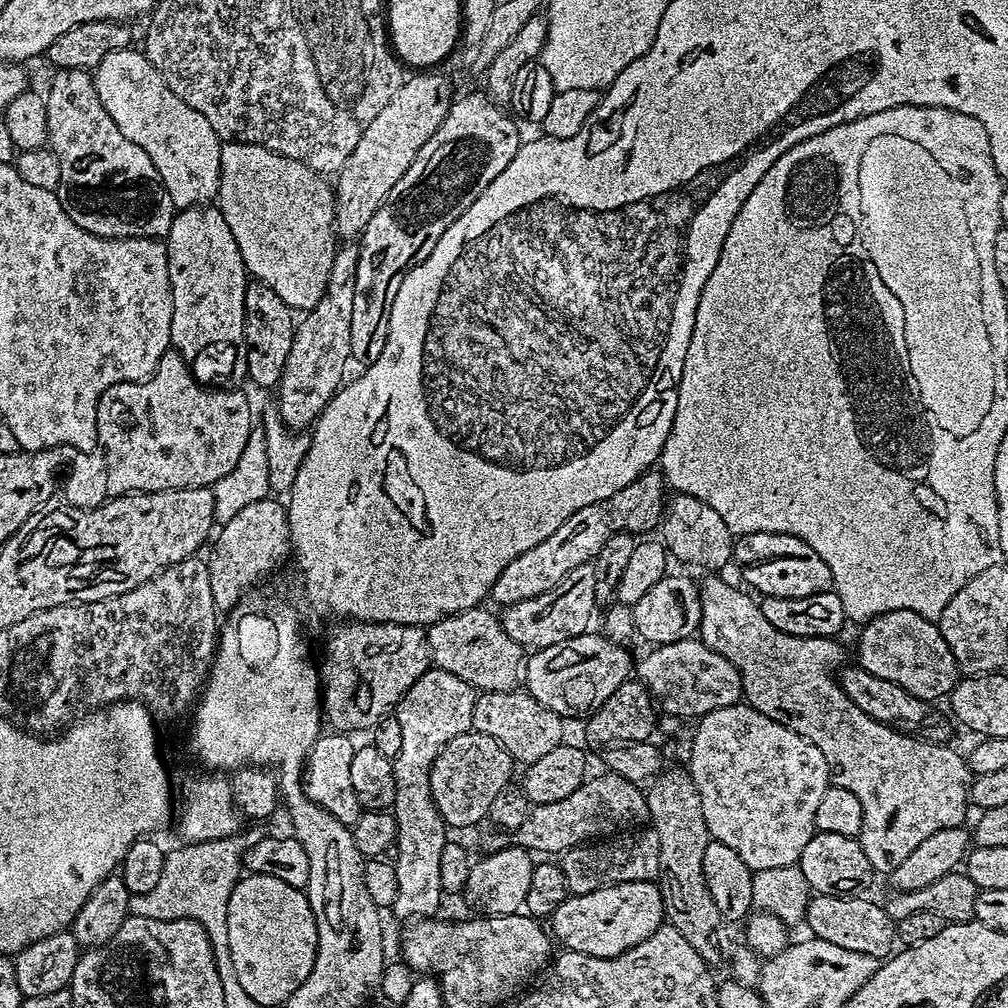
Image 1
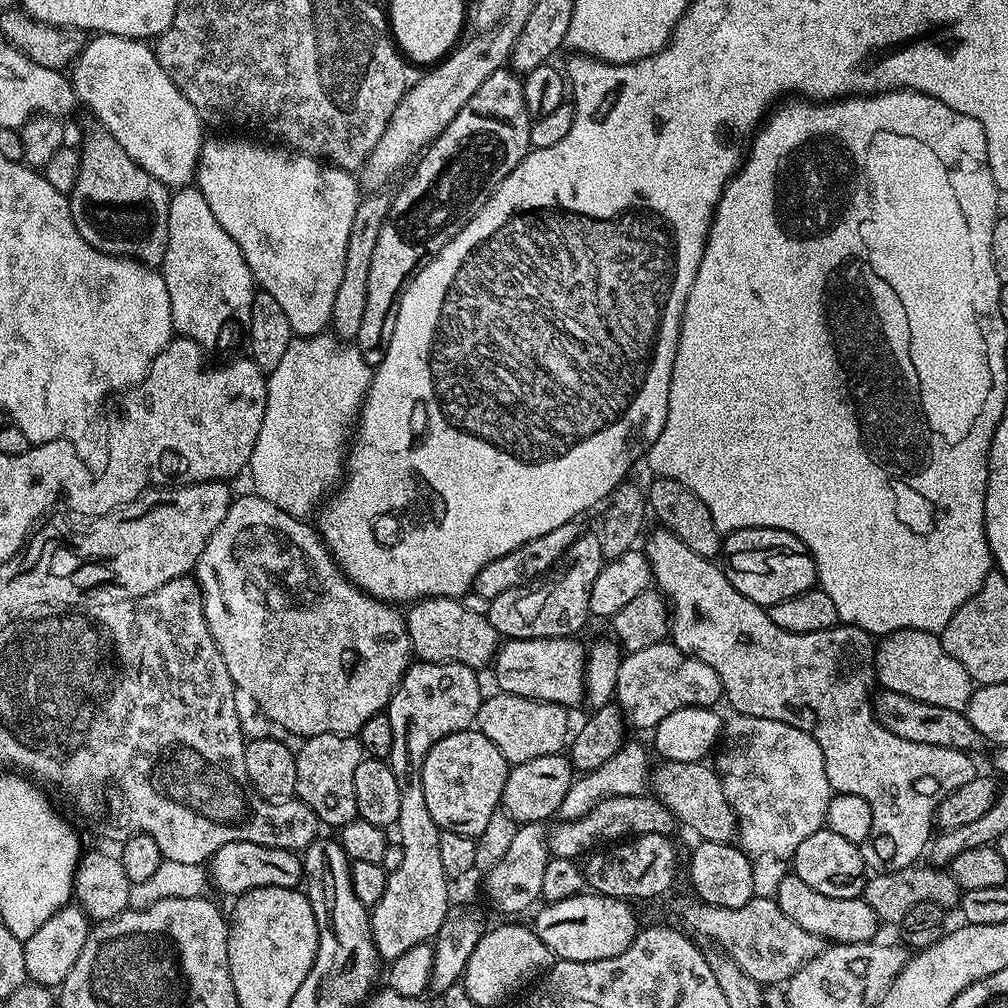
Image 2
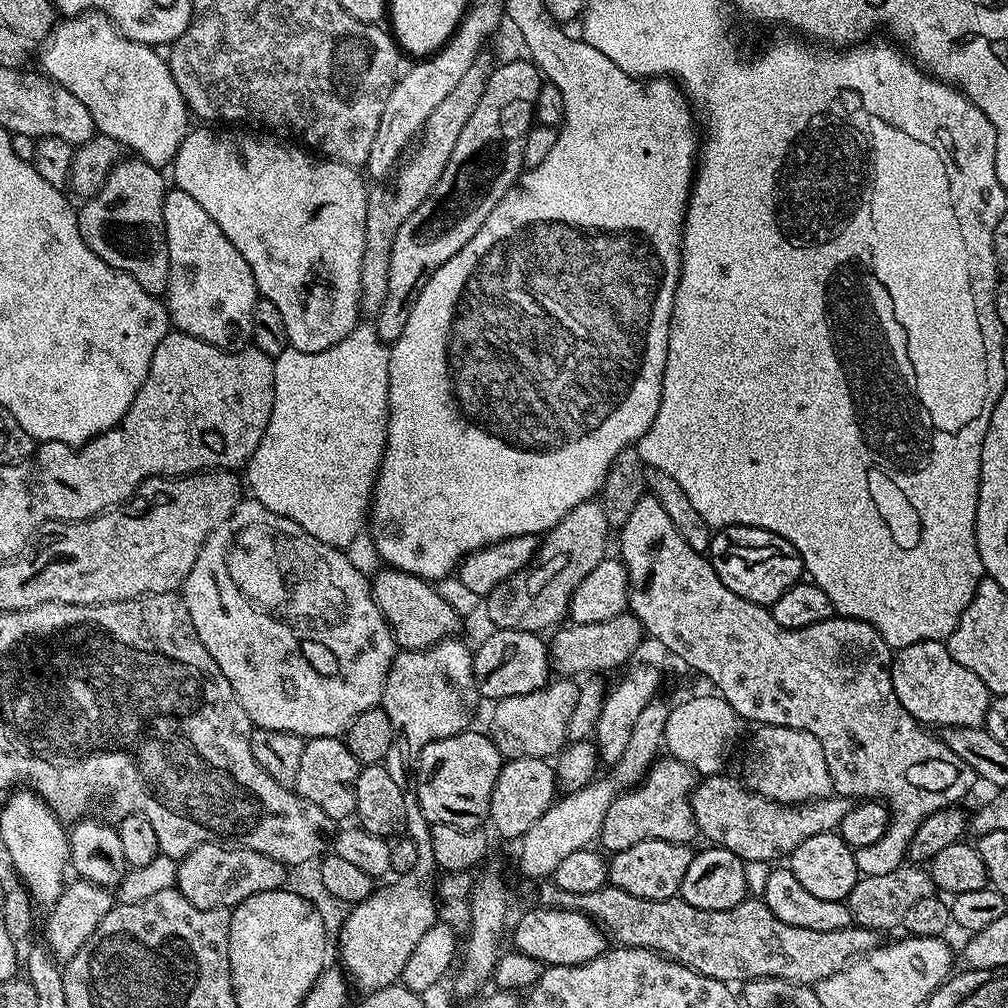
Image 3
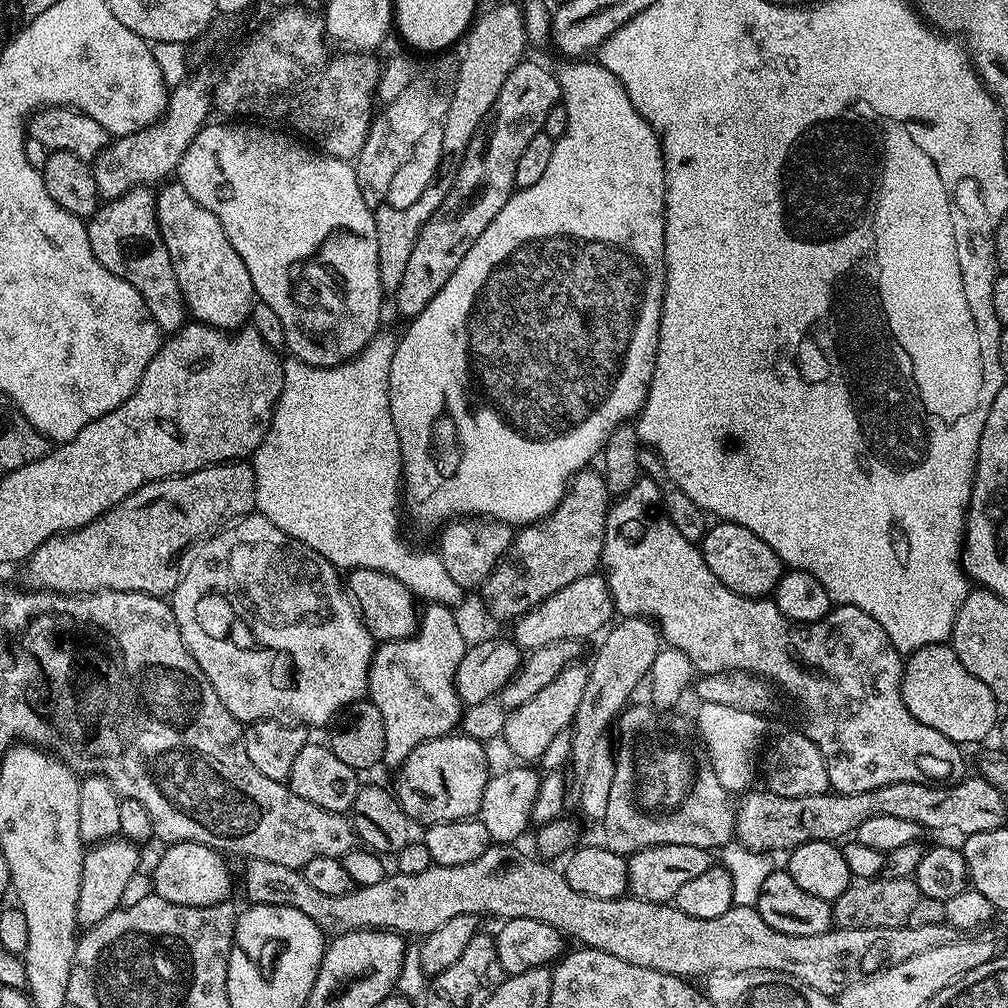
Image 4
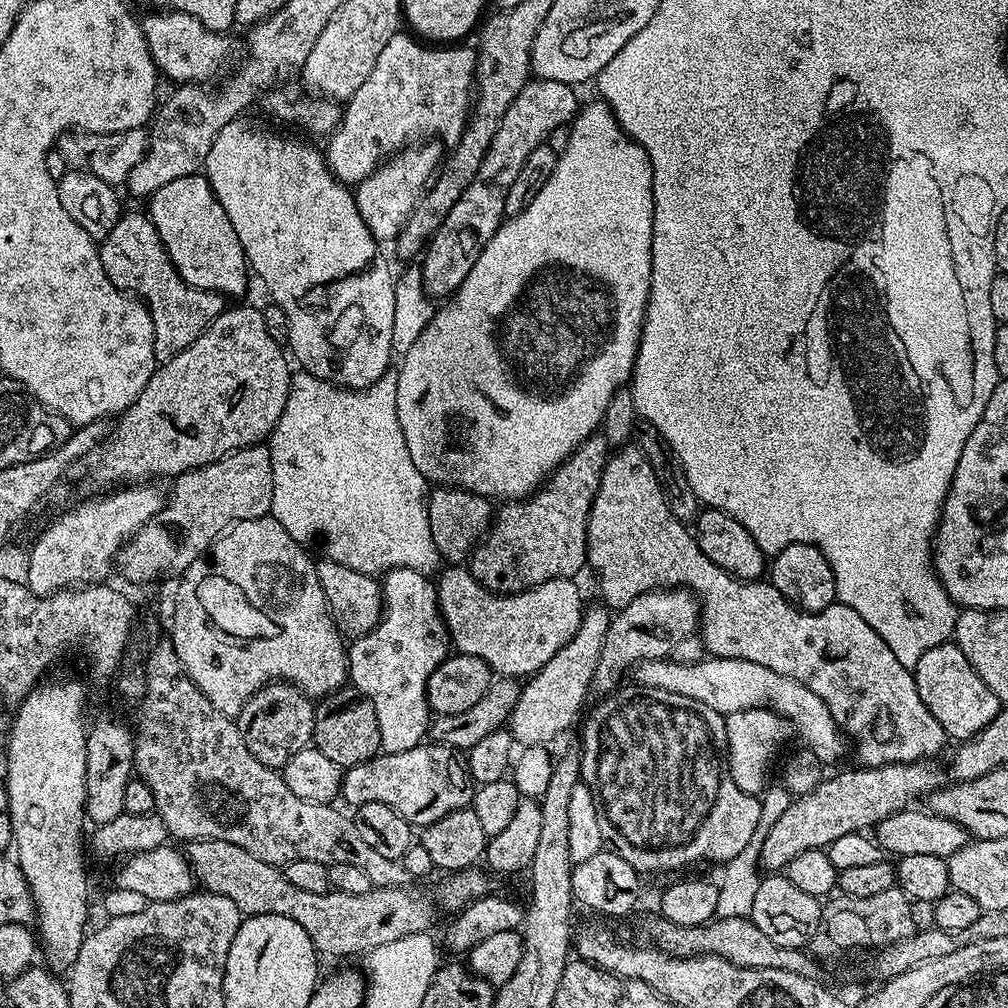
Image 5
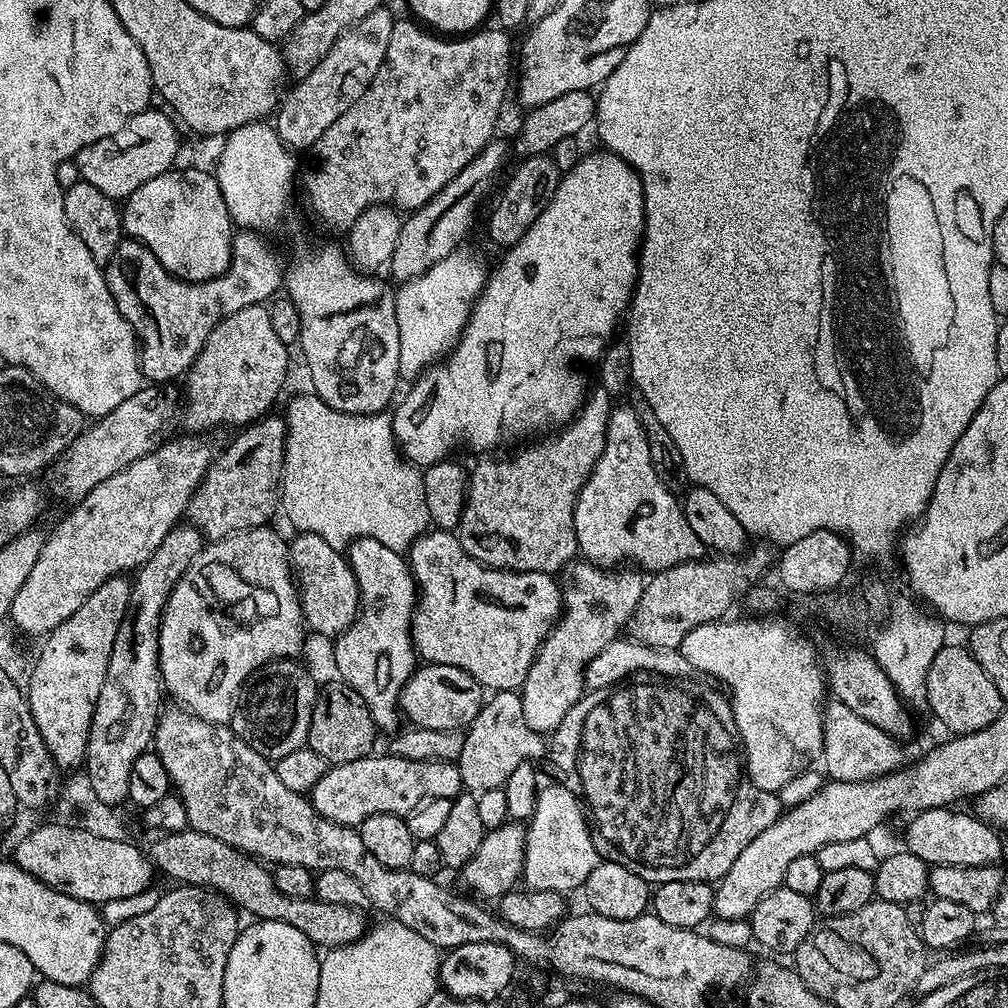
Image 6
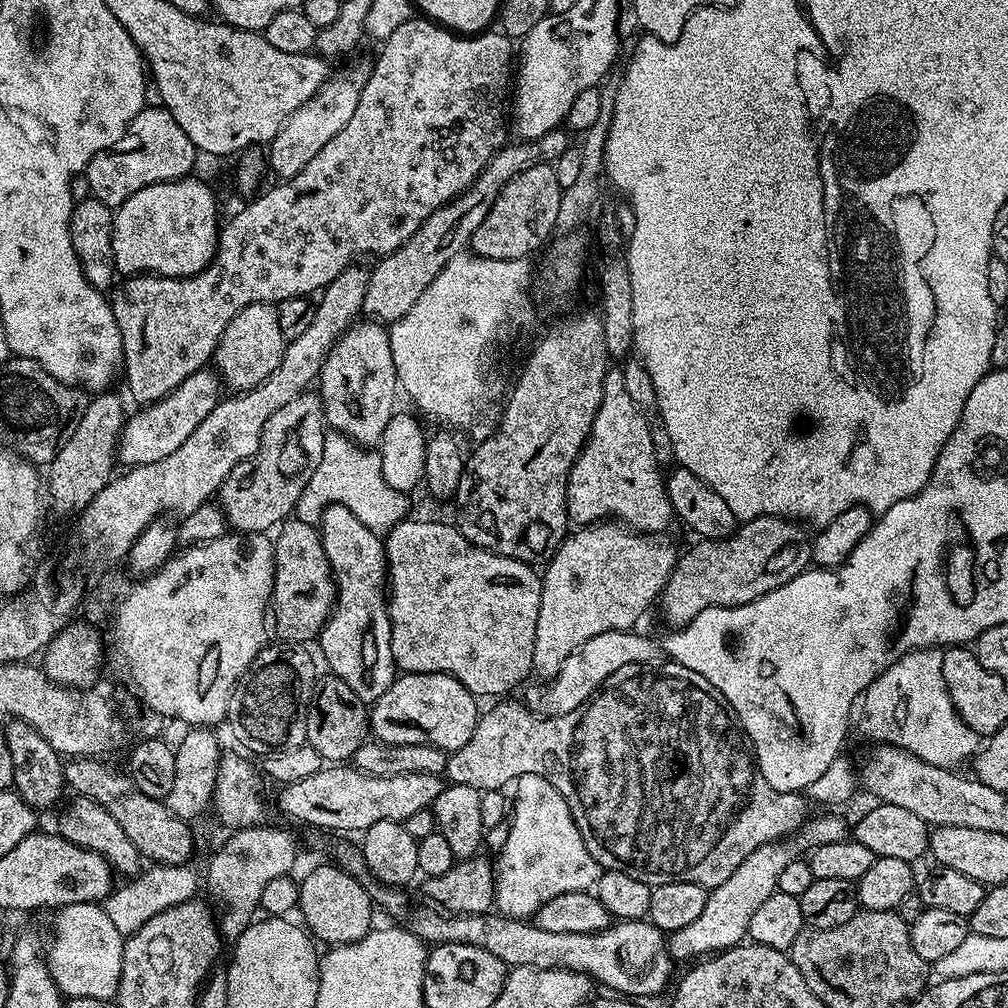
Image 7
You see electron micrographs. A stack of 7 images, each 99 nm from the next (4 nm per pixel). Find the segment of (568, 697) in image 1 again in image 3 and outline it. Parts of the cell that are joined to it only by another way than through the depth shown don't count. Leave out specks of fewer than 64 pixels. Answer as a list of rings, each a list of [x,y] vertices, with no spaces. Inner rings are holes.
[[[496,628],[480,644],[480,649],[475,649],[472,657],[474,666],[474,682],[485,701],[495,702],[514,698],[518,694],[530,694],[539,688],[545,688],[550,683],[550,648],[543,635],[527,632],[526,630],[506,630]]]

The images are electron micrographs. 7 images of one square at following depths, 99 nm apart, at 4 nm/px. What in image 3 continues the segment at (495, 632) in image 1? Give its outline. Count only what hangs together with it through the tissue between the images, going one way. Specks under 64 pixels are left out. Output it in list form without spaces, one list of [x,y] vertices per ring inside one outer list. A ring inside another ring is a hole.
[[[381,567],[381,572],[371,577],[372,597],[391,626],[397,645],[405,652],[421,652],[433,648],[443,640],[455,637],[462,618],[448,605],[429,581],[414,574],[399,572],[396,568]]]

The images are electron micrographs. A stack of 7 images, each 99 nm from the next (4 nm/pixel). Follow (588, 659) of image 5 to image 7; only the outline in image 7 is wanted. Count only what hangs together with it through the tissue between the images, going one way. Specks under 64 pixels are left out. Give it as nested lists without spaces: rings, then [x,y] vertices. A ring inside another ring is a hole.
[[[619,522],[580,526],[565,536],[560,549],[547,561],[548,569],[542,572],[542,598],[532,651],[535,675],[554,677],[562,670],[562,662],[590,638],[614,630],[627,632],[639,625],[640,615],[659,601],[676,565],[678,551],[668,538]]]

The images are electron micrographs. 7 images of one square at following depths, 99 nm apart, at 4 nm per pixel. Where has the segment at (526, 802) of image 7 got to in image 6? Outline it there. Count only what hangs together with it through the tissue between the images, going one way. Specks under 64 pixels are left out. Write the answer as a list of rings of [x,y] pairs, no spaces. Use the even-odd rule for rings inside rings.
[[[546,786],[541,787],[536,809],[526,828],[522,884],[533,892],[550,890],[569,894],[575,888],[576,891],[583,889],[586,878],[590,878],[590,870],[602,860],[602,856],[596,853],[598,844],[581,797],[572,793],[575,791],[564,791],[568,792],[551,792]]]

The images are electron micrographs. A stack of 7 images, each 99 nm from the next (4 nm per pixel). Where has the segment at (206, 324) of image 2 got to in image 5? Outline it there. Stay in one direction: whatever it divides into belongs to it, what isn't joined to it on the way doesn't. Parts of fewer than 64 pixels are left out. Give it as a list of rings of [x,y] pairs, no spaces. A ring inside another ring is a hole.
[[[193,174],[186,178],[174,178],[174,182],[166,182],[166,186],[162,186],[162,190],[153,194],[147,204],[146,214],[158,230],[158,238],[162,238],[162,246],[172,259],[173,266],[188,287],[218,292],[225,298],[240,296],[247,290],[250,269],[242,250],[242,242],[238,242],[234,226],[230,226],[230,218],[226,218],[226,210],[222,210],[222,202],[218,202],[204,175]]]

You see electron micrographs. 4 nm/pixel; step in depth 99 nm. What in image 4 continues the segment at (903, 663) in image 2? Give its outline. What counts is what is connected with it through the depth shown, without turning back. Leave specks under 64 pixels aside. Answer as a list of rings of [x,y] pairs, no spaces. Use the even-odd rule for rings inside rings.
[[[947,643],[919,648],[904,660],[900,693],[902,702],[906,702],[906,710],[910,710],[910,714],[922,722],[922,726],[938,730],[938,734],[958,745],[976,744],[997,731],[998,705],[994,694],[990,694],[987,686],[974,678],[974,674],[970,674],[962,662],[958,662],[958,654],[954,654]]]

